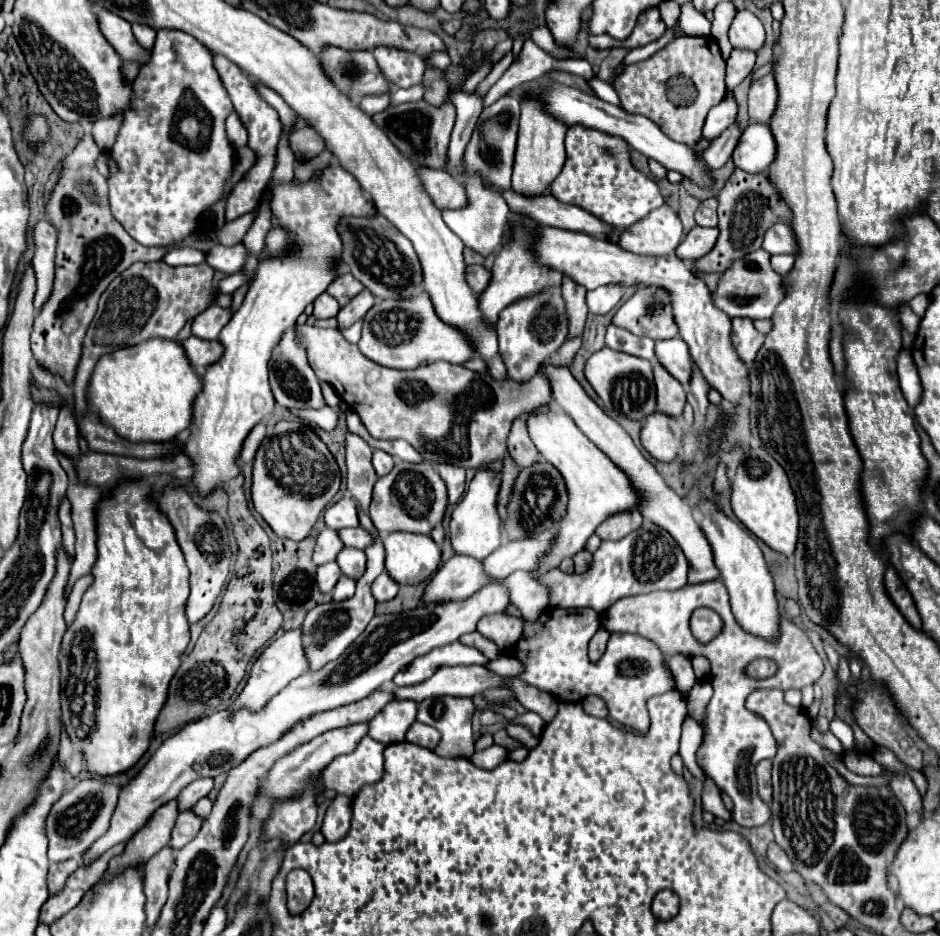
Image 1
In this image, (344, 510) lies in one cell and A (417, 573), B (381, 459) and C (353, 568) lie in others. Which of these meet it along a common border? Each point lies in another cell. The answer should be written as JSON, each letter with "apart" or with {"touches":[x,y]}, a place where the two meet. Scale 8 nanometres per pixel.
{"A":"apart","B":"apart","C":"apart"}

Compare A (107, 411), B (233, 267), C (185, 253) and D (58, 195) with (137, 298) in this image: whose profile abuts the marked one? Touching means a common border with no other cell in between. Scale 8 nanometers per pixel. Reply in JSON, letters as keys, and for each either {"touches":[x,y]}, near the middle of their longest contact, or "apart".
{"A":{"touches":[116,351]},"B":{"touches":[209,265]},"C":{"touches":[181,265]},"D":{"touches":[97,308]}}

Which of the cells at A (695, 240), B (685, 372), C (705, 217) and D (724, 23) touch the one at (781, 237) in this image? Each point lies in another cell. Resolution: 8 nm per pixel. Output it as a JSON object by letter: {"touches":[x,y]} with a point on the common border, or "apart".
{"A":"apart","B":"apart","C":"apart","D":"apart"}

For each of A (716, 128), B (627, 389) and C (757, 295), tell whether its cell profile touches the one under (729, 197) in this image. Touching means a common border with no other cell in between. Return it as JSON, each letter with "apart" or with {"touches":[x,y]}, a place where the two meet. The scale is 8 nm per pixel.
{"A":"apart","B":"apart","C":{"touches":[739,258]}}

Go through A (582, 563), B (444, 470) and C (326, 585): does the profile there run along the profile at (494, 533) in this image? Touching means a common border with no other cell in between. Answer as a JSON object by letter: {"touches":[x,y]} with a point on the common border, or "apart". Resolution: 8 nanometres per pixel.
{"A":"apart","B":{"touches":[462,495]},"C":"apart"}

